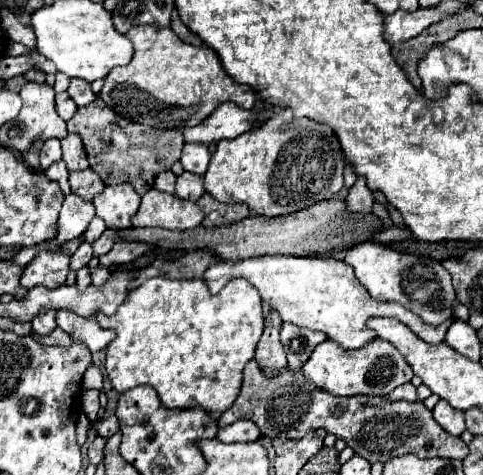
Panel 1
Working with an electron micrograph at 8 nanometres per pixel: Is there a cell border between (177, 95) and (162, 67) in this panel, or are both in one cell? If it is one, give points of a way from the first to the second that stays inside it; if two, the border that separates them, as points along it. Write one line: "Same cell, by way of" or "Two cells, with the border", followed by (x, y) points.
Same cell, by way of (168, 91)

